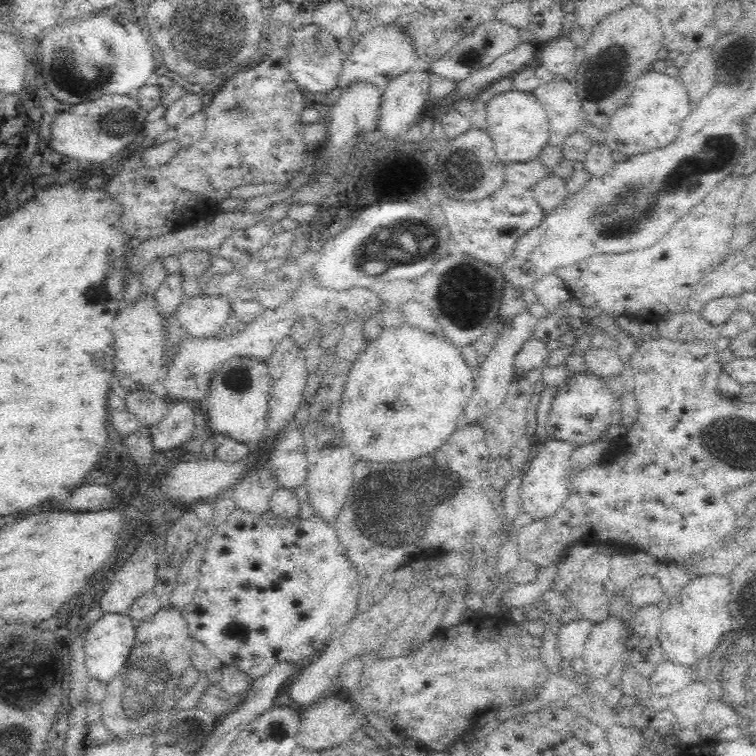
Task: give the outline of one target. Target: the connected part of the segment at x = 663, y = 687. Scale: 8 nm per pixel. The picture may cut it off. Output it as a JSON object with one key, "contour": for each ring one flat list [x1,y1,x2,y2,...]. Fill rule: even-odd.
{"contour":[[665,660,650,675,652,694,656,694,656,696,672,696,684,686,692,684,694,679,695,675,691,667]]}

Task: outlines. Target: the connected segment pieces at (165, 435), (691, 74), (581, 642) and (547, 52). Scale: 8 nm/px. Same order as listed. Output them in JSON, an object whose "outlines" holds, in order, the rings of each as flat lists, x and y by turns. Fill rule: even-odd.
{"outlines":[[[171,401,168,415,159,424,149,428,152,436,153,451,164,453,185,443,194,444,199,439,200,434,195,427,195,407,197,406,192,405,188,401]],[[713,47,693,50,686,64,680,69,680,78,688,88,692,100,700,100,717,83,713,63]],[[580,617,576,621,563,623,560,626,557,632,557,638,559,640,558,647,562,650,562,654,565,657,578,662,579,653,585,646,592,624,593,621]],[[566,34,540,45,537,56,540,58,541,72,554,73,558,79,563,80,576,67,574,50,577,47]]]}

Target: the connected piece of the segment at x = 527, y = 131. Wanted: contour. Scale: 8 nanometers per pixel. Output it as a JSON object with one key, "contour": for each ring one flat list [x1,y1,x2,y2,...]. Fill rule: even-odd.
{"contour":[[511,90,492,97,486,106,488,134,494,142,498,158,505,163,530,162,536,159,540,150,548,144,548,116,538,100,532,98,532,92]]}

